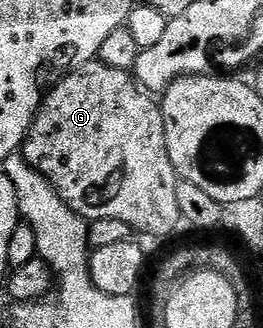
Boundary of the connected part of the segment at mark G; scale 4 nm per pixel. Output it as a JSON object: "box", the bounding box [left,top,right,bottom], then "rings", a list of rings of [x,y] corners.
{"box":[21,59,181,237],"rings":[[[98,59],[90,63],[80,64],[78,68],[76,73],[69,74],[48,97],[46,94],[42,98],[39,111],[35,114],[35,121],[27,133],[27,140],[23,142],[21,150],[23,158],[55,188],[57,195],[61,195],[61,199],[74,213],[87,218],[88,222],[97,219],[121,219],[121,223],[129,223],[132,230],[138,234],[141,232],[148,233],[151,237],[169,236],[178,225],[181,225],[179,208],[177,207],[177,187],[181,178],[175,172],[173,163],[169,159],[169,147],[165,143],[165,123],[163,122],[163,110],[160,102],[148,93],[131,73],[117,71],[117,67],[109,67]]]}

